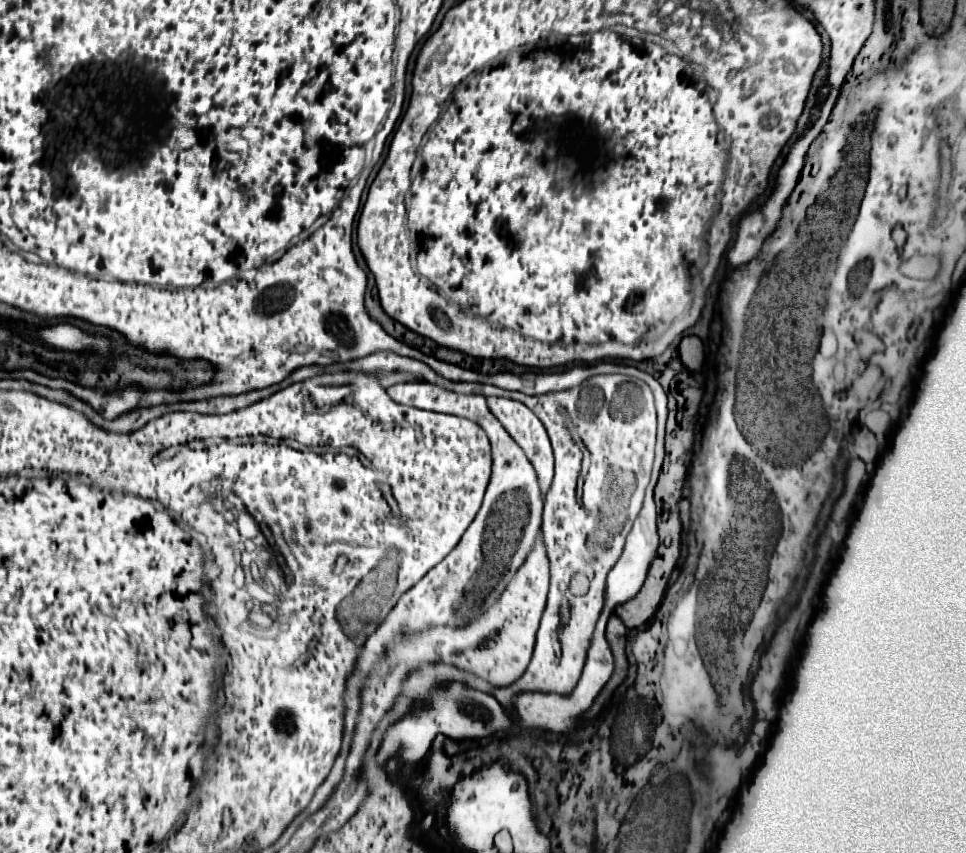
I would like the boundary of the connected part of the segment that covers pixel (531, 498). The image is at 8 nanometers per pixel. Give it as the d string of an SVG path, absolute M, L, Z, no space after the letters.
M398 383L388 387L388 395L400 405L412 405L416 409L450 413L476 421L488 433L494 463L484 503L476 519L462 535L460 543L442 559L442 563L430 569L408 593L402 595L388 619L378 627L372 637L368 637L344 692L345 728L342 747L348 753L360 709L360 687L364 679L370 677L376 663L386 655L386 649L398 637L418 633L422 631L422 627L464 627L482 611L490 609L496 603L498 595L502 595L502 591L506 589L506 583L510 583L514 571L518 571L518 567L522 567L522 563L526 561L526 555L530 555L542 523L542 491L538 487L538 475L534 475L534 467L524 451L518 447L518 443L514 443L502 423L498 423L498 419L492 415L486 397L458 395L430 383Z

